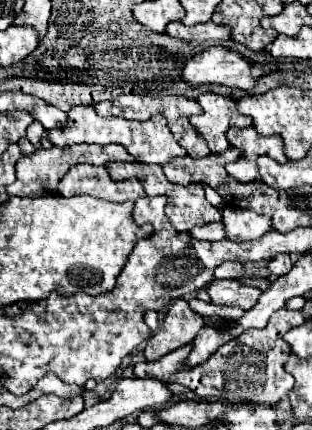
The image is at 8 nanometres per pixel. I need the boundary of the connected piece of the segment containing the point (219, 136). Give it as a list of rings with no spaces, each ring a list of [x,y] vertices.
[[[212,91],[202,93],[198,97],[198,103],[204,109],[204,113],[190,117],[190,123],[206,139],[206,145],[210,147],[212,153],[222,153],[224,149],[230,147],[226,131],[230,129],[230,125],[236,125],[238,119],[236,103],[234,99]]]

